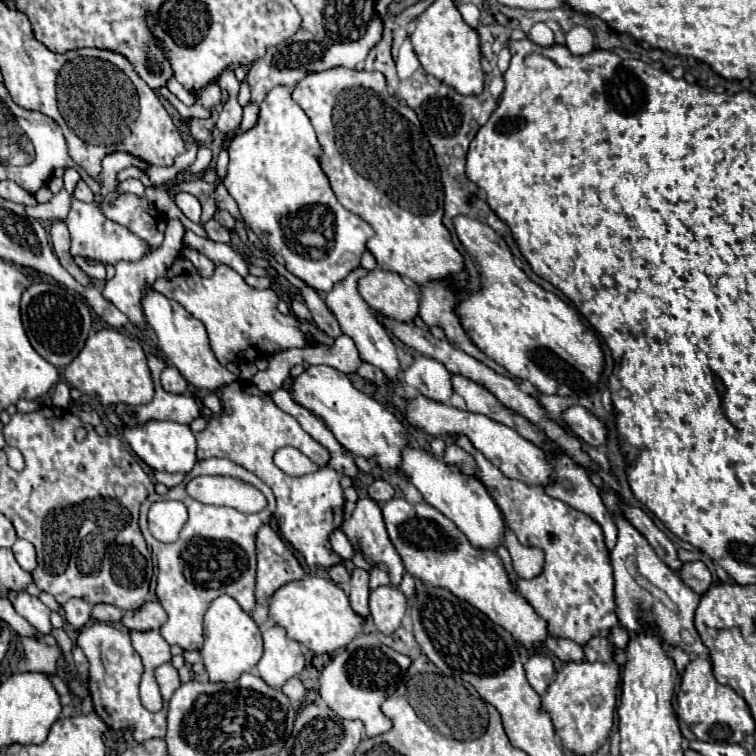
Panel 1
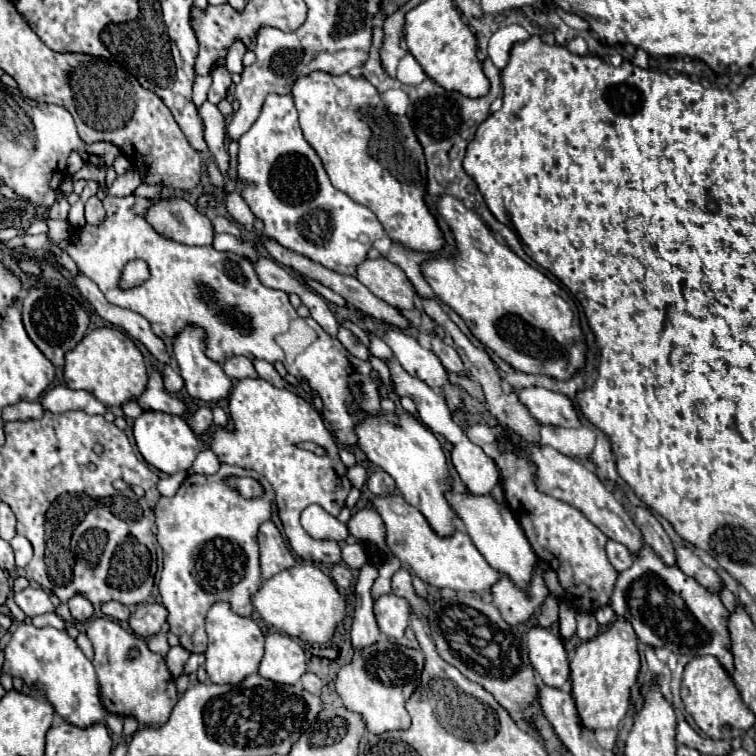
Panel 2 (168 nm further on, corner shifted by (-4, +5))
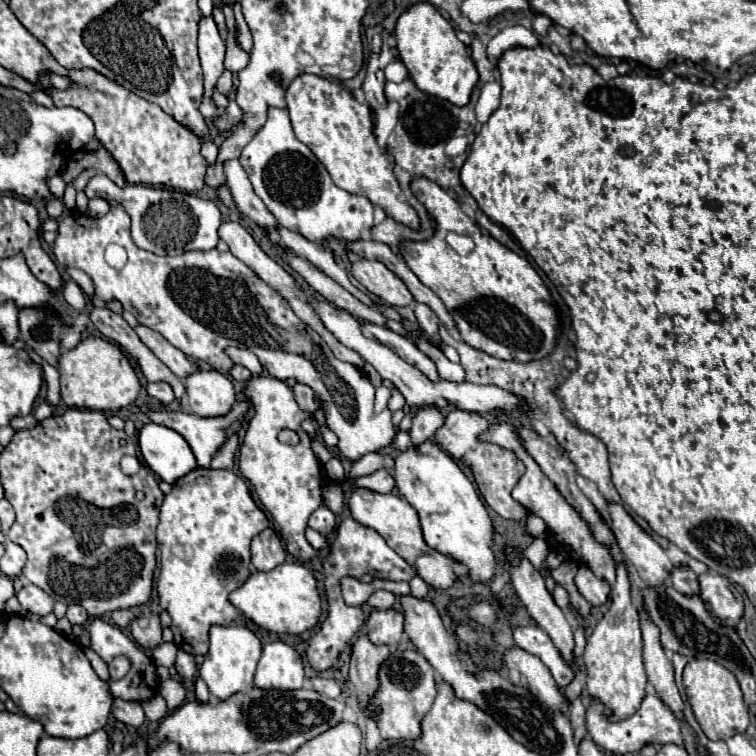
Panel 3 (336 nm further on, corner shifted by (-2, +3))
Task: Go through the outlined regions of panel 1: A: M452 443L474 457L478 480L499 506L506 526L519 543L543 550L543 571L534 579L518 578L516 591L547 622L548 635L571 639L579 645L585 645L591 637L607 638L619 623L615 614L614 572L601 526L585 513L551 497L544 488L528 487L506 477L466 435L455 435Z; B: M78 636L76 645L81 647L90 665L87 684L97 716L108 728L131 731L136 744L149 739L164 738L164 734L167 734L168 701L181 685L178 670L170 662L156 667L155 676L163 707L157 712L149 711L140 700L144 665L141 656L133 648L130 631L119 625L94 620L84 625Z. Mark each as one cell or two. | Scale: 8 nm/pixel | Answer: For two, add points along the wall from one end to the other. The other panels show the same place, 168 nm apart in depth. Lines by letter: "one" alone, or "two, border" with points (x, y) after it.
A: one
B: one

